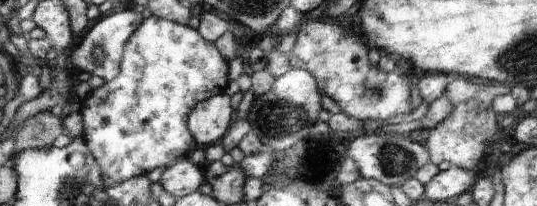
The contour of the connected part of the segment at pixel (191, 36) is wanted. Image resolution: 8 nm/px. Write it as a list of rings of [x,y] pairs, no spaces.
[[[155,16],[145,18],[141,22],[141,25],[139,25],[139,27],[129,36],[127,43],[124,45],[123,59],[121,59],[119,75],[116,75],[115,79],[111,79],[111,81],[104,81],[103,85],[97,89],[91,90],[90,94],[80,101],[81,108],[79,111],[81,112],[83,119],[83,129],[85,129],[85,133],[83,133],[82,136],[99,163],[99,169],[101,169],[101,172],[103,173],[103,180],[106,181],[107,187],[119,185],[123,179],[134,178],[139,175],[147,175],[148,173],[151,173],[153,169],[167,168],[169,165],[173,165],[177,162],[179,157],[187,157],[191,145],[195,145],[196,142],[193,141],[193,137],[191,137],[191,133],[189,133],[189,129],[187,128],[188,115],[199,101],[226,93],[226,87],[229,82],[227,77],[228,69],[229,62],[223,59],[221,53],[219,53],[219,50],[217,50],[217,47],[213,45],[213,43],[209,43],[209,41],[205,41],[205,39],[201,37],[199,30],[188,26],[188,24],[178,24],[171,20],[165,20]]]

